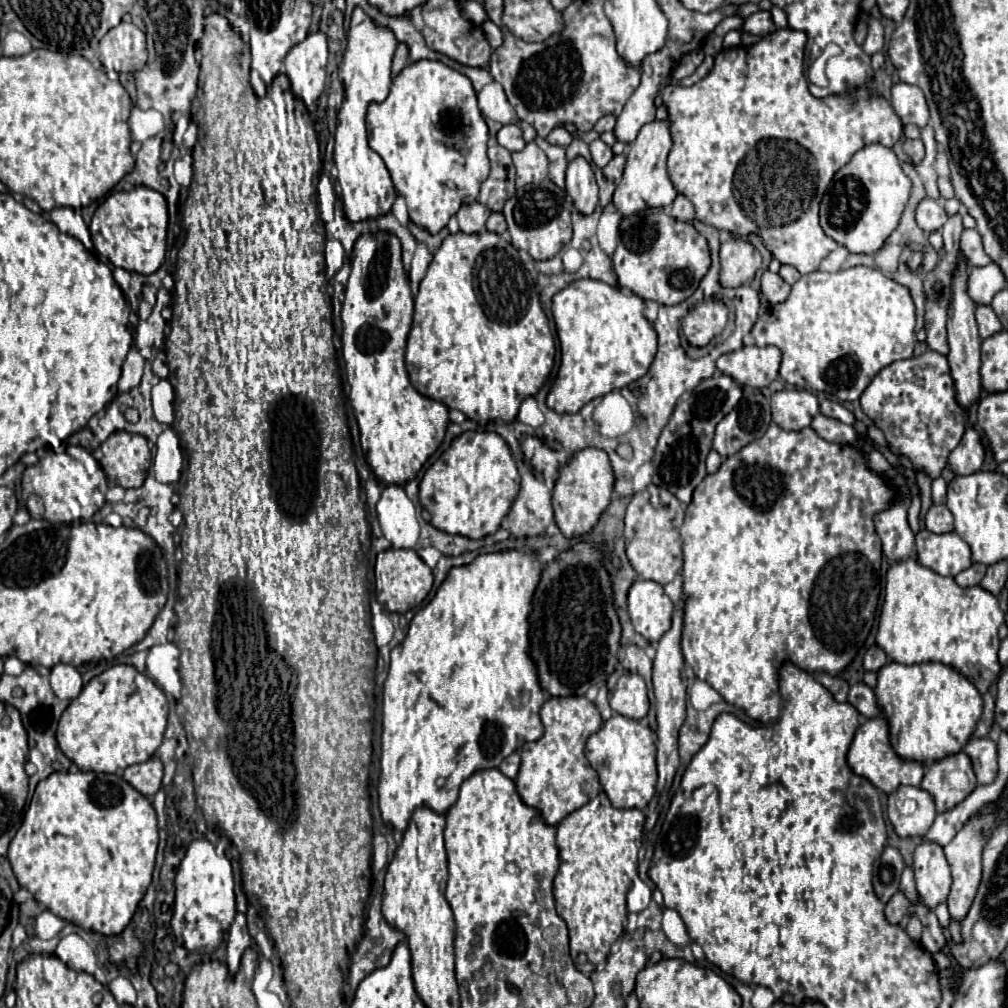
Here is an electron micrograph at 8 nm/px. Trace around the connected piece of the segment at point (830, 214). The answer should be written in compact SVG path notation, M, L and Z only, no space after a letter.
M877 142L863 146L849 164L835 172L821 200L821 228L849 252L873 254L897 228L909 194L911 182L901 170L895 152Z

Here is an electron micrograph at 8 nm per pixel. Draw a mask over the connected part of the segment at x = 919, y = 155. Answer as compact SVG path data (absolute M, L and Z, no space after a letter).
M905 140L903 142L903 152L911 158L911 162L913 164L919 164L921 160L923 160L923 156L925 156L925 146L923 146L923 142L921 140Z

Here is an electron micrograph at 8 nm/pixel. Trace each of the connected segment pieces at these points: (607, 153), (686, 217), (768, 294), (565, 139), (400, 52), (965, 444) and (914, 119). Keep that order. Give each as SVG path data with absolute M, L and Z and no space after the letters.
M595 140L595 142L591 142L589 144L589 150L591 150L591 158L593 158L593 164L597 166L597 168L603 168L611 158L613 158L613 152L611 152L611 148L605 144L605 142L601 142L601 140Z
M677 196L675 202L671 204L671 210L669 210L669 216L671 218L677 218L679 222L693 222L693 216L695 216L695 210L693 210L693 204L689 200L685 200L685 196Z
M765 270L763 272L763 276L761 276L761 294L771 304L783 302L789 296L789 290L791 290L791 286L779 274L775 274L771 270Z
M555 128L555 130L551 130L549 132L549 136L547 136L547 140L551 142L551 144L557 144L557 146L569 146L571 144L571 140L573 140L573 136L565 130L565 128Z
M398 43L397 49L392 61L391 77L397 76L399 72L408 64L409 52L404 43Z
M975 428L965 430L959 446L949 456L949 466L955 474L971 474L981 468L985 460L985 446Z
M895 82L891 86L891 104L903 124L915 124L923 128L929 122L929 108L919 86Z

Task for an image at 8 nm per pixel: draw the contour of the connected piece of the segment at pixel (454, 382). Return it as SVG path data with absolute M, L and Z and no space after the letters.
M481 230L481 234L465 234L465 232L449 234L443 240L443 244L439 246L439 250L435 250L435 256L433 256L433 260L427 268L427 274L423 276L423 280L419 284L419 292L415 296L413 328L409 332L407 348L405 348L405 366L407 366L409 380L413 382L415 390L423 396L429 396L433 400L443 402L449 408L461 410L467 418L471 418L479 424L487 424L489 420L497 420L497 418L501 418L505 422L511 422L517 416L521 400L527 398L527 396L537 394L537 390L545 382L553 362L555 362L555 340L553 340L553 334L549 330L547 316L545 316L545 312L539 304L539 294L535 290L535 282L533 282L531 274L523 268L523 262L519 258L519 252L515 250L515 246L511 242L503 240L499 234L493 234L489 230Z

